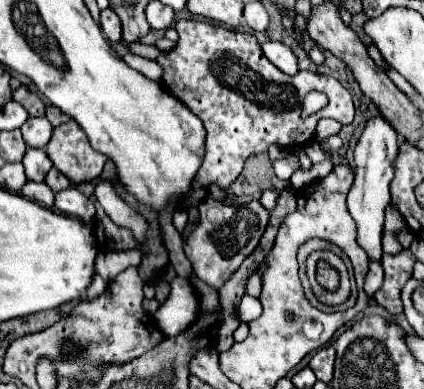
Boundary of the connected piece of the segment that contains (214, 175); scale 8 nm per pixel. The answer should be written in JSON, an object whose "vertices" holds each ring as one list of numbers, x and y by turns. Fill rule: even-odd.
{"vertices":[[177,19,175,29,179,33,177,45,155,61,163,69,161,83,167,91,187,105,207,129,207,153,189,193,183,199,173,199,173,207,197,207,213,183,227,189,241,175,245,159,267,153,271,145,279,145,281,149,307,147,315,139,317,121,323,117,337,119,343,125,353,121,355,107,351,93,335,77,311,71,299,71,293,77,285,75,263,55,255,35,195,19],[309,91,325,93,329,105,321,113,303,119,301,105]]}

